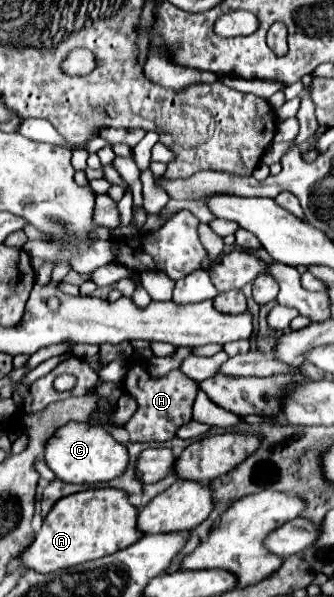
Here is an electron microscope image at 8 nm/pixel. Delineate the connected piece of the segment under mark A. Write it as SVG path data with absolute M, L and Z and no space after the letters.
M90 487L80 493L62 497L46 515L36 539L26 551L18 555L26 569L38 573L52 573L58 569L74 567L84 561L112 555L136 543L142 533L136 529L138 511L128 503L126 493L114 487Z

